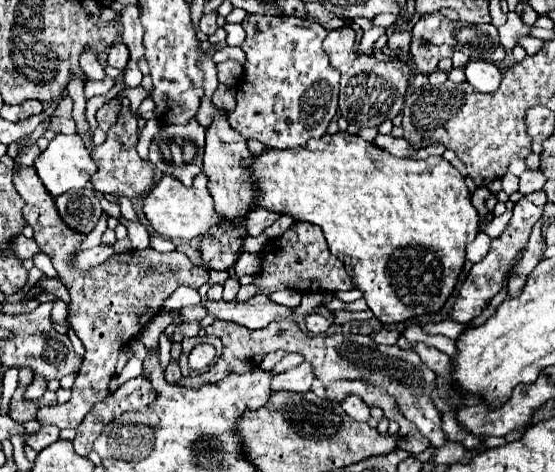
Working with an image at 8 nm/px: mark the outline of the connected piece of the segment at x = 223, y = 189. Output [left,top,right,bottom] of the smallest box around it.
[203,109,255,219]

